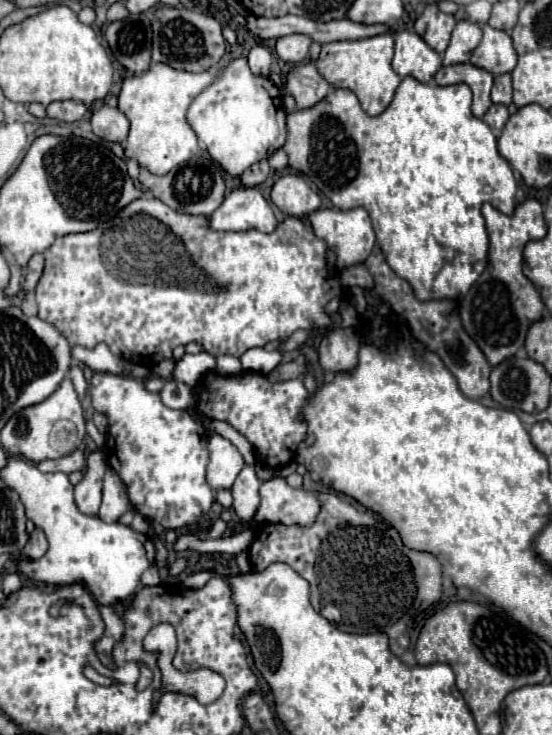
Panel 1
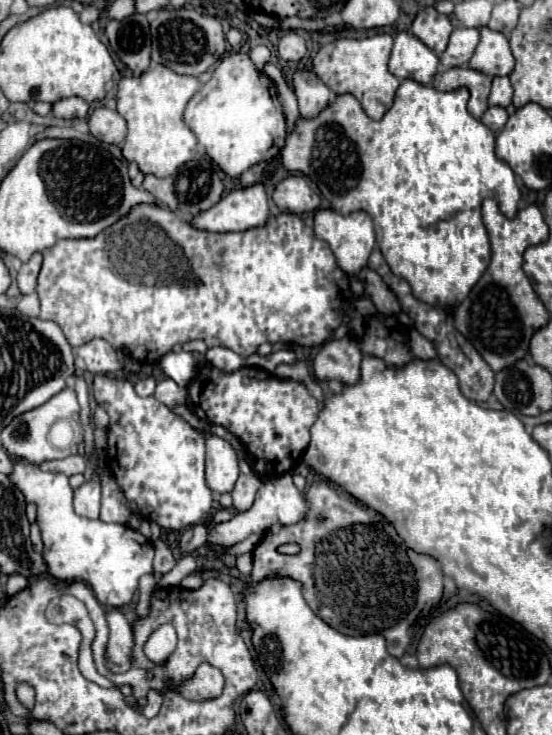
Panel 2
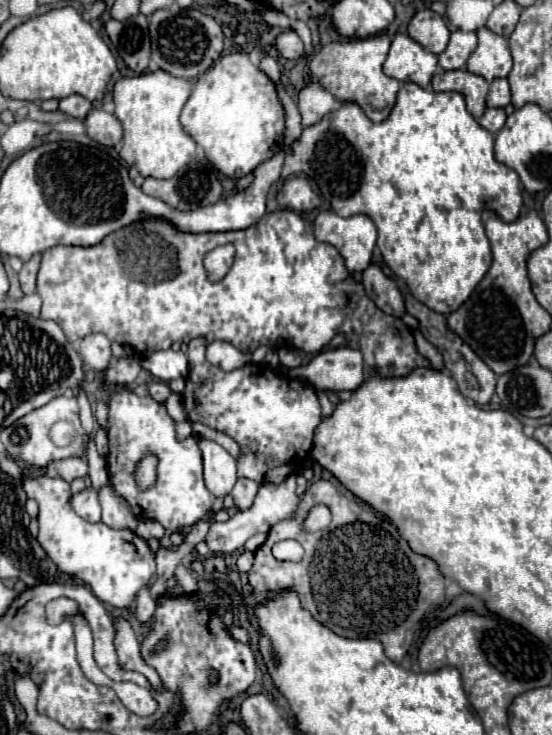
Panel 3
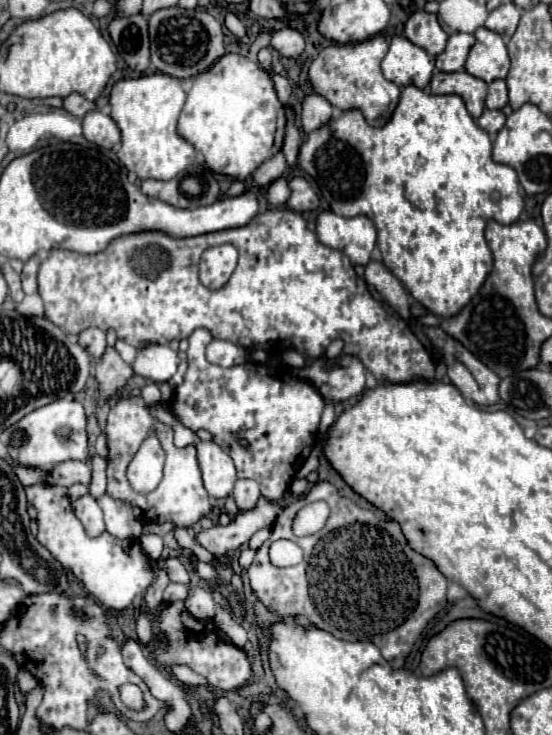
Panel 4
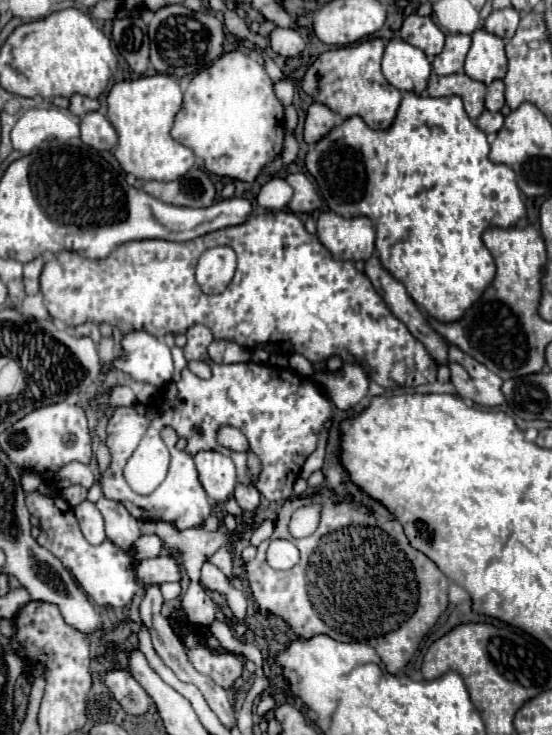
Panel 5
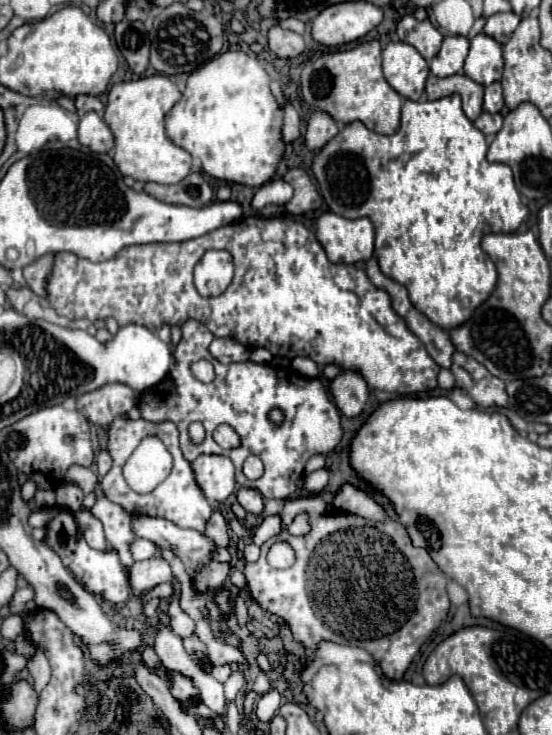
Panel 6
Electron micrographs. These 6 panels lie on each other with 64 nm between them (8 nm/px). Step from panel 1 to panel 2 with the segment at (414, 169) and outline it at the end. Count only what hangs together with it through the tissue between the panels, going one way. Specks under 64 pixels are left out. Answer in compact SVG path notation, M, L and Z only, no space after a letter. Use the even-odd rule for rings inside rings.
M404 80L400 84L400 88L396 90L396 100L392 104L392 108L384 114L382 120L372 120L366 116L366 112L362 110L360 102L350 96L350 94L342 94L342 96L336 96L336 100L324 110L320 112L316 118L312 120L298 120L296 122L296 130L286 138L286 144L282 148L282 168L286 172L302 172L306 174L310 180L316 182L316 186L320 188L322 196L326 200L330 200L332 208L340 214L350 214L350 212L368 212L370 218L374 220L374 230L376 230L376 244L380 246L382 250L382 256L386 258L390 270L396 274L396 276L402 276L404 280L408 280L408 284L412 286L412 294L420 300L420 302L426 302L434 308L446 308L446 310L454 310L468 294L470 294L470 288L480 280L482 272L488 268L490 264L490 240L488 240L488 234L484 230L484 224L482 224L482 216L480 216L480 206L482 206L482 200L484 198L496 198L498 202L498 208L500 212L506 216L506 218L514 218L518 214L518 200L520 200L520 188L516 184L516 174L512 172L512 168L498 160L496 154L494 154L494 134L490 128L486 128L480 120L476 120L474 116L470 116L470 112L466 110L466 102L468 102L468 90L466 88L460 88L460 90L452 90L452 92L438 92L434 90L432 86L422 86L414 80Z

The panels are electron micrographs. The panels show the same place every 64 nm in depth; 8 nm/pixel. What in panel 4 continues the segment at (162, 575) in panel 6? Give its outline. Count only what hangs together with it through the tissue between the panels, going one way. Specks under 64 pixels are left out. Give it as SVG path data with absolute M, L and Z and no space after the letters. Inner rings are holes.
M166 558L166 564L154 562L154 572L158 572L158 568L166 568L166 574L170 576L172 582L180 582L180 584L190 582L190 574L188 574L188 570L184 568L184 564L178 558Z

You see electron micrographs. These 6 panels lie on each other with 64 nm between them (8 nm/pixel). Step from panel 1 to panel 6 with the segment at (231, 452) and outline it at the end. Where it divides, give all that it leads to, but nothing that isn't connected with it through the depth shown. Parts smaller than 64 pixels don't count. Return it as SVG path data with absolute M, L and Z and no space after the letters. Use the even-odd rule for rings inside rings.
M198 456L192 462L194 478L210 502L224 502L236 488L234 464L226 456Z

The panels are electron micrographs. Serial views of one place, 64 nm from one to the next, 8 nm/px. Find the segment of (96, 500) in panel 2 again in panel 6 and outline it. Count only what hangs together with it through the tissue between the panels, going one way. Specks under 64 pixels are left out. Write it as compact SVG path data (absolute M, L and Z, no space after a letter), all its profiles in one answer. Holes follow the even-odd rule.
M80 510L76 516L76 524L78 524L78 530L84 534L86 542L90 544L90 548L100 550L100 552L110 552L110 546L104 538L104 530L102 530L100 520L96 520L90 512Z

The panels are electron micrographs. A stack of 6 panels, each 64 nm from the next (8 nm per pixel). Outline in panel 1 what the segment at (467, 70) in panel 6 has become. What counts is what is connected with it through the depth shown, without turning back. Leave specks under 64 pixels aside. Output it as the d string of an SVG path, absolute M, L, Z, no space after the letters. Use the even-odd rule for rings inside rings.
M484 26L484 36L478 48L472 52L470 62L492 76L508 74L516 66L516 52L512 48L512 38L496 28Z

